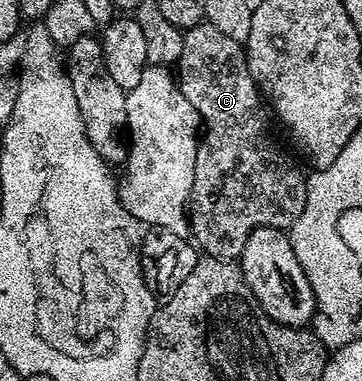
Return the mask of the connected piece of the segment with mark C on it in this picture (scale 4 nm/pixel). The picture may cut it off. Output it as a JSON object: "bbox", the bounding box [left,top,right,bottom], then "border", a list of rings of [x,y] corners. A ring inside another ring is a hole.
{"bbox":[175,21,309,260],"border":[[[208,21],[188,28],[184,36],[183,53],[175,64],[179,72],[179,86],[183,97],[191,101],[203,124],[203,134],[197,144],[195,157],[193,193],[187,207],[191,239],[204,254],[236,260],[247,245],[247,237],[255,229],[288,229],[295,221],[299,221],[299,213],[303,213],[309,192],[307,175],[297,168],[296,161],[273,140],[273,135],[265,124],[265,111],[261,108],[263,96],[251,77],[244,46],[227,37],[227,33]]]}

